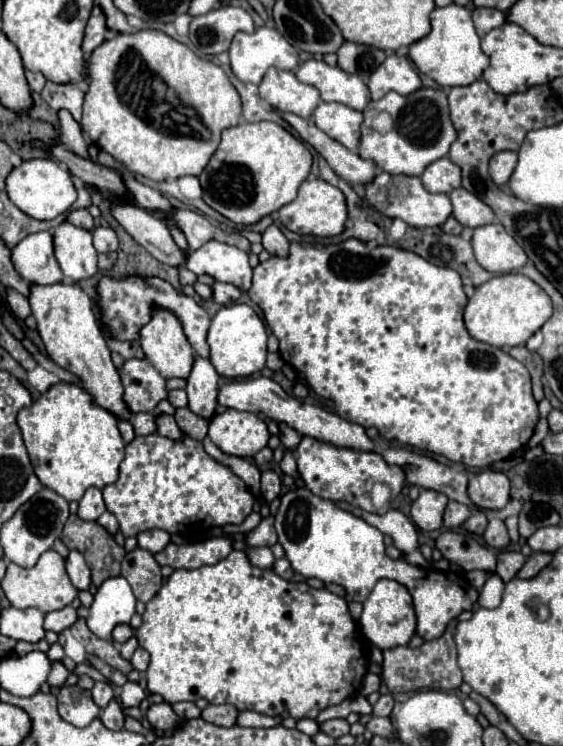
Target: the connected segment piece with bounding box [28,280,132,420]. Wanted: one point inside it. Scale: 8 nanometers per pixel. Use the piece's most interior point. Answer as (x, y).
(66, 322)

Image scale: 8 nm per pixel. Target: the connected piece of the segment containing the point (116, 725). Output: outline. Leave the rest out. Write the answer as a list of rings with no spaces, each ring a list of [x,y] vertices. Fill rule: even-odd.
[[[112,700],[102,712],[100,712],[100,720],[108,730],[122,730],[124,728],[124,714],[122,708],[116,700]]]

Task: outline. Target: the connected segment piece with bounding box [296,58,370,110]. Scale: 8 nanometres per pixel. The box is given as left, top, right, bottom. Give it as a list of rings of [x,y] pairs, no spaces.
[[[306,60],[300,64],[296,78],[320,90],[324,102],[340,102],[354,110],[364,110],[370,102],[370,92],[360,76],[328,66],[324,60]]]

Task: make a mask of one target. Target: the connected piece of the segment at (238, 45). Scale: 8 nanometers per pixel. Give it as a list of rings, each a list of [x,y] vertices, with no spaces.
[[[262,26],[252,34],[246,32],[238,32],[232,40],[232,46],[228,50],[230,54],[230,64],[232,64],[232,72],[240,82],[252,82],[252,84],[260,84],[264,72],[274,66],[280,70],[294,70],[298,66],[298,50],[276,30],[276,28],[268,28]]]

